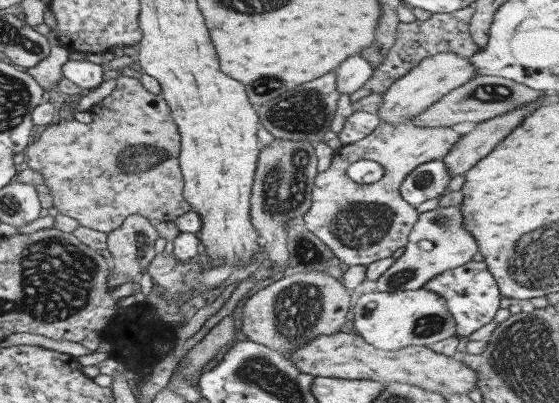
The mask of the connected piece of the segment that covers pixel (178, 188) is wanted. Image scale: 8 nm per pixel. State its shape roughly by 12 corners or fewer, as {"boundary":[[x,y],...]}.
{"boundary":[[119,76],[91,123],[23,153],[58,213],[108,234],[191,210],[162,94]]}

